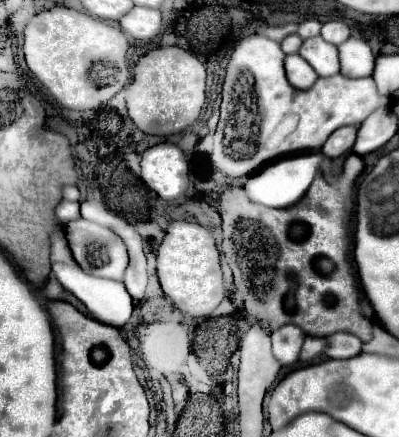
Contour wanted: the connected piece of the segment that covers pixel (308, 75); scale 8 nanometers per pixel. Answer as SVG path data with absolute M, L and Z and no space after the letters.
M286 55L284 67L290 85L296 89L310 89L318 79L318 75L314 75L314 69L300 55Z

